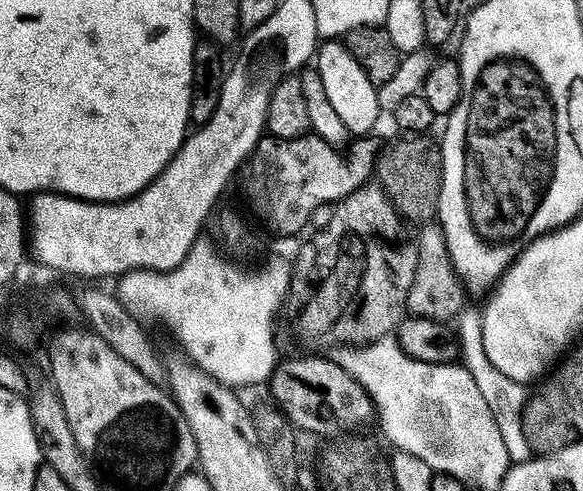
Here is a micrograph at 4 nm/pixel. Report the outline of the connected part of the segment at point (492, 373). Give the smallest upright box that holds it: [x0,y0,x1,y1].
[456,305,532,464]

